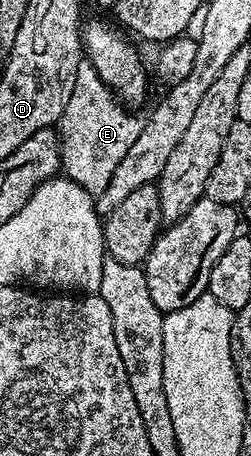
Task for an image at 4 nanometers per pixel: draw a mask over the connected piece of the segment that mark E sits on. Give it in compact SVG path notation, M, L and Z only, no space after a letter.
M83 59L75 75L75 91L71 91L71 100L59 122L64 176L94 195L107 191L115 169L123 163L123 155L127 155L127 151L131 151L131 143L139 139L143 124L142 118L128 111L133 112L119 103L117 94L103 83L93 64Z

